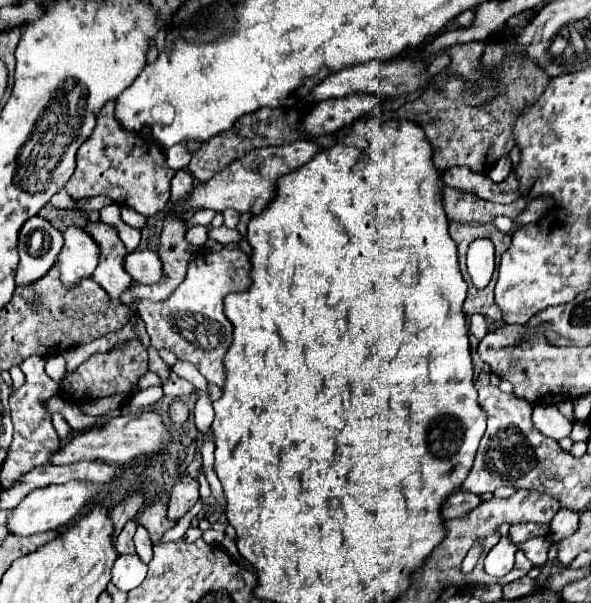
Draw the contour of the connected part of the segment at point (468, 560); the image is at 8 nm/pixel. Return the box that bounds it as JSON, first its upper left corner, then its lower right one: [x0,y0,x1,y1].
[461,542,482,574]

